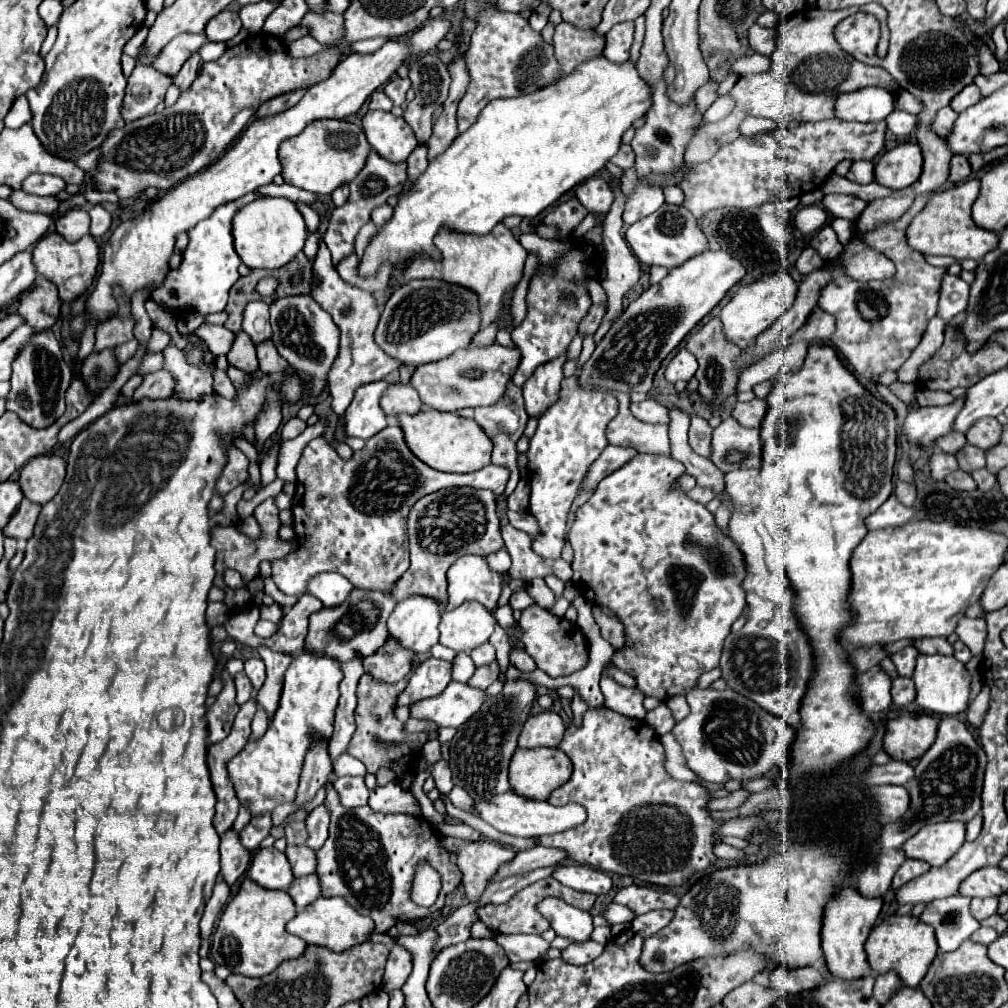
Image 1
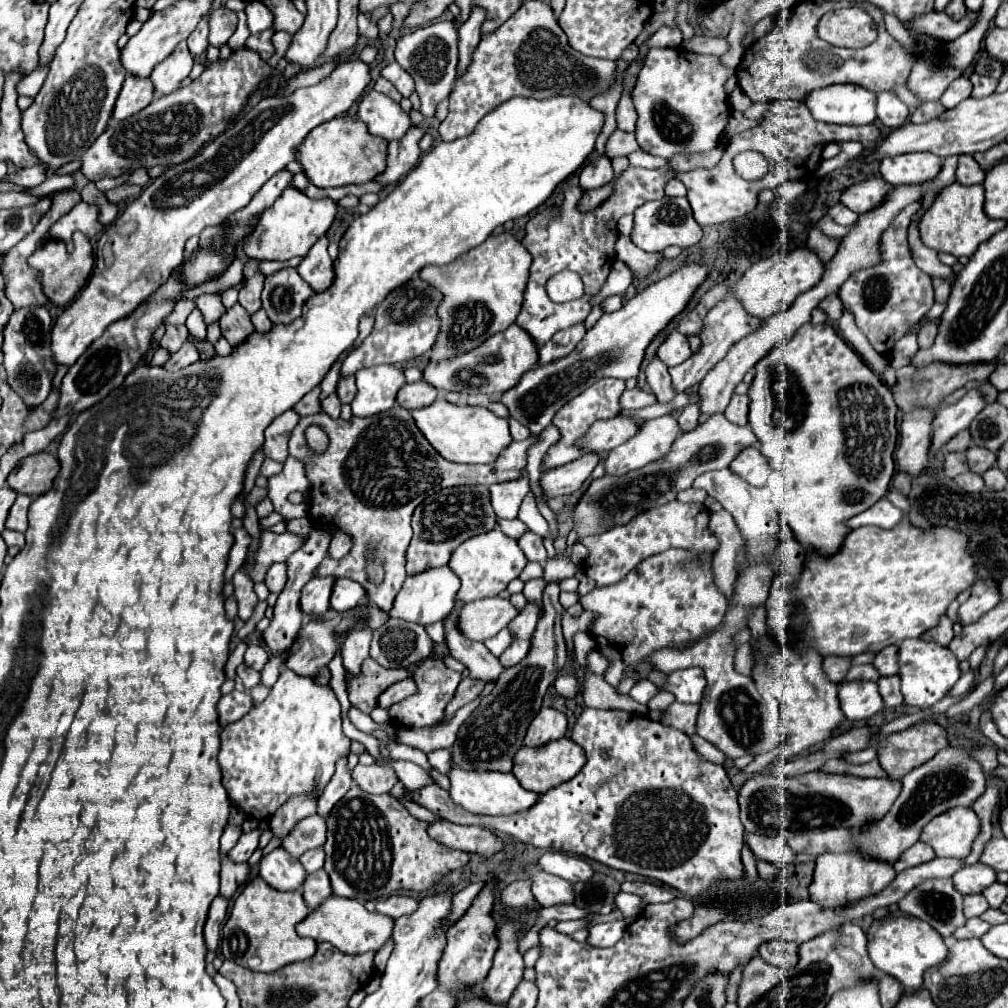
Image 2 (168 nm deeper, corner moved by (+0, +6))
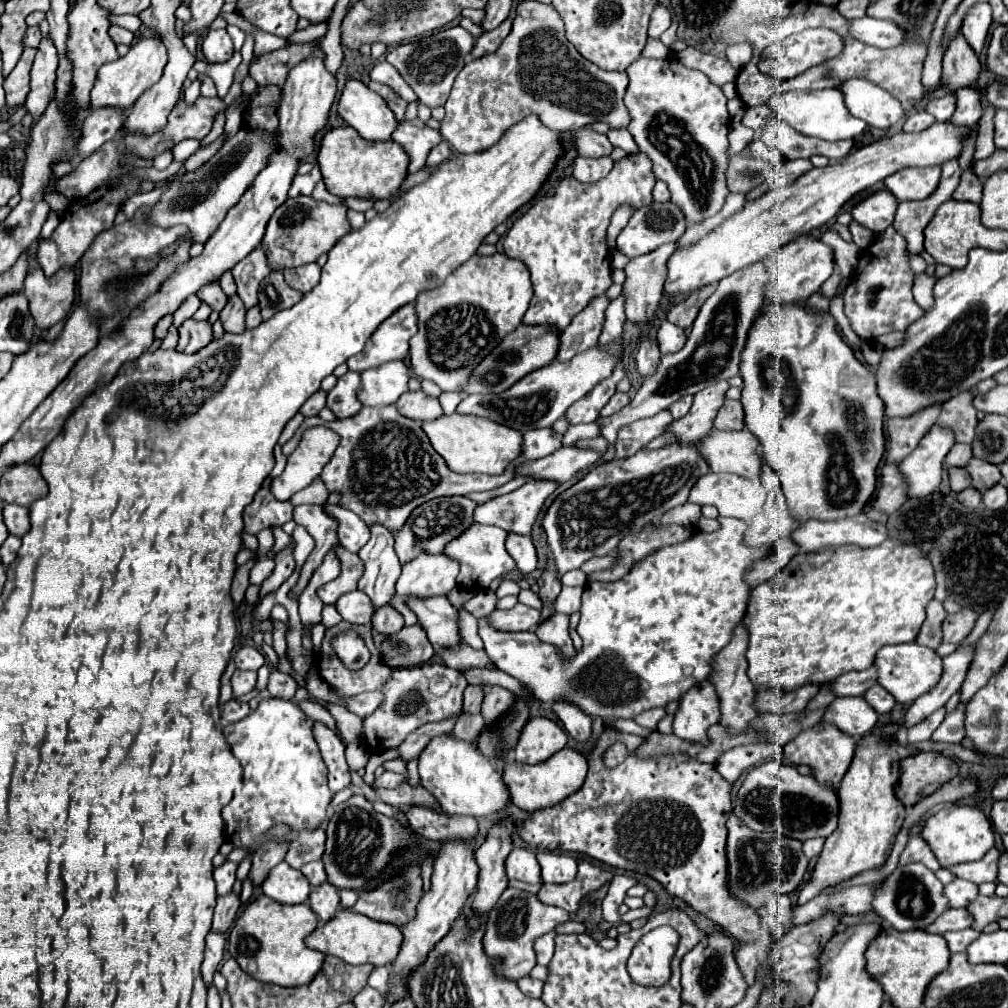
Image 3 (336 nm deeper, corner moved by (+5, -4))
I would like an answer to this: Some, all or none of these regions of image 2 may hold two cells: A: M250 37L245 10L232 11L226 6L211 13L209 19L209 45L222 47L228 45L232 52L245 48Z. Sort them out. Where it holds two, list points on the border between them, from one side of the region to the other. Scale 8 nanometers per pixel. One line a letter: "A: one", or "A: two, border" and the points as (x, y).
A: two, border (236, 12), (236, 28), (227, 40), (227, 44)

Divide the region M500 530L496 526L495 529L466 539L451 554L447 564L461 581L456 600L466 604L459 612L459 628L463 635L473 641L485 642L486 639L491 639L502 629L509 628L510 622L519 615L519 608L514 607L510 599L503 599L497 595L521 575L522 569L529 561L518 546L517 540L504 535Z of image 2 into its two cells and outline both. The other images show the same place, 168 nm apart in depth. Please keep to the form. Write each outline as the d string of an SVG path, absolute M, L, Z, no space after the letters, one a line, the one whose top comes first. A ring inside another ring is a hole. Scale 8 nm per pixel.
M496 526L495 529L470 537L470 539L462 542L451 554L447 565L458 575L461 581L456 600L470 603L470 601L479 598L484 599L497 596L502 590L507 589L507 585L513 579L521 575L522 569L529 562L526 554L518 546L516 539L504 535L500 530Z
M494 596L479 598L465 603L459 612L459 628L463 635L473 641L485 642L499 631L509 628L510 622L519 615L510 599Z

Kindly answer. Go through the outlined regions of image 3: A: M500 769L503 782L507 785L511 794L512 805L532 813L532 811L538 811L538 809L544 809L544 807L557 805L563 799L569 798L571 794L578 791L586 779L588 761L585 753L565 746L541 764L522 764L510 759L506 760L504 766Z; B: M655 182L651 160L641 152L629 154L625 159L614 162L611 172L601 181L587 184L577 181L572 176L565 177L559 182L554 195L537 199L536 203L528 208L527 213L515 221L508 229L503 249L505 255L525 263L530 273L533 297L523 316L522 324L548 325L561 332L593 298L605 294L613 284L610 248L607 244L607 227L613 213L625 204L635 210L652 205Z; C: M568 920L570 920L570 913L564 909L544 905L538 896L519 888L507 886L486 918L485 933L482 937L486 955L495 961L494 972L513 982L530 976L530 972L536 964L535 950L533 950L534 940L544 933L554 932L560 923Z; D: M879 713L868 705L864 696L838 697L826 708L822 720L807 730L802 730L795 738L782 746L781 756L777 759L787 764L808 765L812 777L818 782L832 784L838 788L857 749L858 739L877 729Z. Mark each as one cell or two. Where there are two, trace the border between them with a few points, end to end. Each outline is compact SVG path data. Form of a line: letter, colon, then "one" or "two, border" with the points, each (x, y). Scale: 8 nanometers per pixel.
A: one
B: one
C: one
D: two, border (822, 720), (831, 722), (840, 730), (857, 739)

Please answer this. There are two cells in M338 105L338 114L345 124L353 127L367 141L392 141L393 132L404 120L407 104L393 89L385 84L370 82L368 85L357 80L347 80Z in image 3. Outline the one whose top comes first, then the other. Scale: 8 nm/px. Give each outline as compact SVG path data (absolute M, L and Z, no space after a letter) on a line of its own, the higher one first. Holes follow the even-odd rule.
M347 80L338 105L338 114L367 141L392 141L400 121L381 95L362 81Z
M370 82L368 86L369 89L383 97L385 103L387 103L387 105L389 106L389 109L393 111L394 117L396 117L398 121L403 122L408 103L406 103L405 100L402 99L402 97L399 97L399 95L397 95L397 93L393 91L393 89L385 84Z

